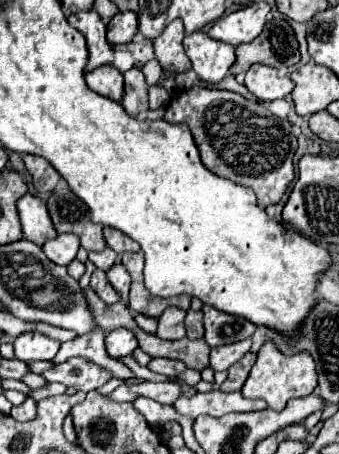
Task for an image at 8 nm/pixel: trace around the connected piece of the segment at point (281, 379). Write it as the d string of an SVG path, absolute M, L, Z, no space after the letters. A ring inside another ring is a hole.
M266 342L258 354L256 354L256 364L252 366L252 372L242 388L242 394L246 398L264 398L268 402L268 408L272 410L284 410L286 402L290 398L304 398L310 396L316 388L316 368L312 362L312 356L308 354L294 354L294 356L284 356L276 350L272 342Z

